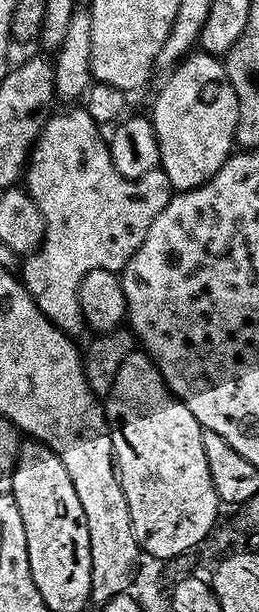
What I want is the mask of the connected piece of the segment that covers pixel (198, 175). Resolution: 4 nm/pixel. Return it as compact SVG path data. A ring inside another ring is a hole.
M193 51L178 65L153 101L151 120L159 143L159 167L174 190L184 191L211 180L234 152L239 103L224 64L214 54Z

